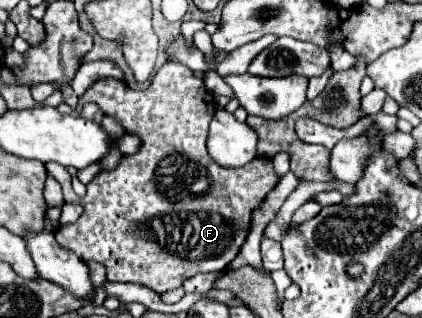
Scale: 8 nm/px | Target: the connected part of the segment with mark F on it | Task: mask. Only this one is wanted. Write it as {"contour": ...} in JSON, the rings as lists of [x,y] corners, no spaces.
{"contour":[[[173,60],[165,62],[163,68],[155,72],[151,84],[149,84],[145,90],[131,90],[127,84],[123,84],[123,82],[119,82],[119,80],[103,78],[103,80],[97,80],[97,82],[85,92],[85,96],[81,96],[81,100],[79,100],[77,105],[77,114],[81,112],[81,108],[83,108],[85,102],[97,102],[99,108],[101,108],[105,114],[115,116],[115,118],[123,124],[123,128],[125,128],[127,132],[137,134],[137,136],[141,138],[141,148],[139,148],[139,152],[133,154],[133,156],[123,156],[123,160],[119,162],[119,166],[117,166],[113,172],[99,172],[99,174],[87,184],[87,194],[85,194],[83,198],[77,198],[77,196],[75,196],[71,184],[72,176],[61,164],[53,164],[53,162],[47,164],[49,174],[61,184],[64,202],[81,202],[81,204],[85,206],[83,216],[81,216],[75,224],[61,226],[61,228],[55,232],[57,242],[59,242],[63,248],[73,250],[73,252],[75,252],[81,260],[85,260],[85,262],[87,262],[87,260],[101,262],[101,264],[107,268],[107,278],[109,278],[109,282],[137,282],[137,284],[143,284],[143,286],[155,290],[157,294],[169,292],[169,290],[173,290],[173,288],[179,288],[187,278],[191,278],[191,276],[195,276],[195,274],[225,270],[225,268],[233,262],[233,258],[239,254],[239,250],[241,250],[241,246],[243,246],[243,242],[245,242],[245,238],[247,238],[247,234],[249,234],[253,210],[257,210],[257,208],[261,206],[261,202],[265,200],[267,192],[271,192],[280,180],[280,176],[274,171],[271,158],[257,156],[253,162],[249,162],[249,164],[245,164],[245,166],[241,166],[241,168],[221,168],[219,164],[215,164],[215,162],[211,160],[209,152],[207,152],[207,146],[205,146],[205,142],[207,142],[207,132],[209,132],[209,122],[213,120],[215,110],[217,110],[215,100],[213,100],[213,96],[207,92],[203,80],[195,78],[193,72],[191,72],[185,64],[179,64],[179,62],[173,62]]]}

